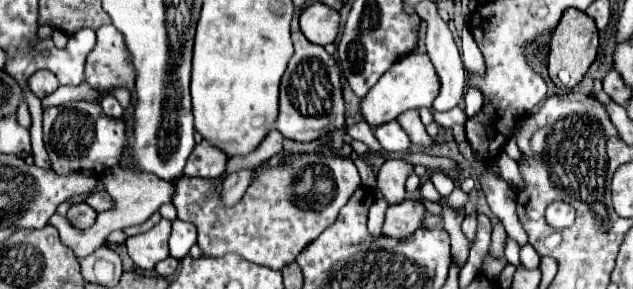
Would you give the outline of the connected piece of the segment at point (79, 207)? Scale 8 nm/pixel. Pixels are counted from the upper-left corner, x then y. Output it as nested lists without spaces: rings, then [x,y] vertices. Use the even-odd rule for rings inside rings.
[[[76,203],[68,211],[68,221],[78,229],[88,229],[96,221],[96,211],[90,209],[90,205],[86,205],[86,203]]]

